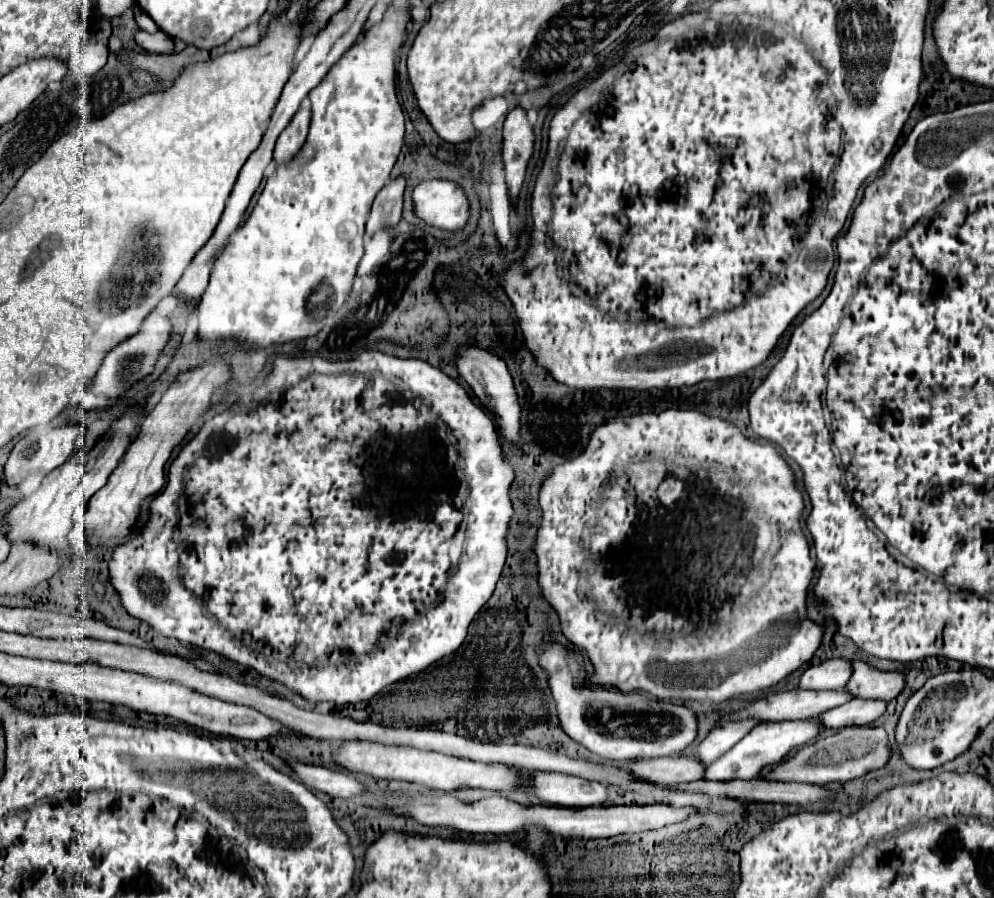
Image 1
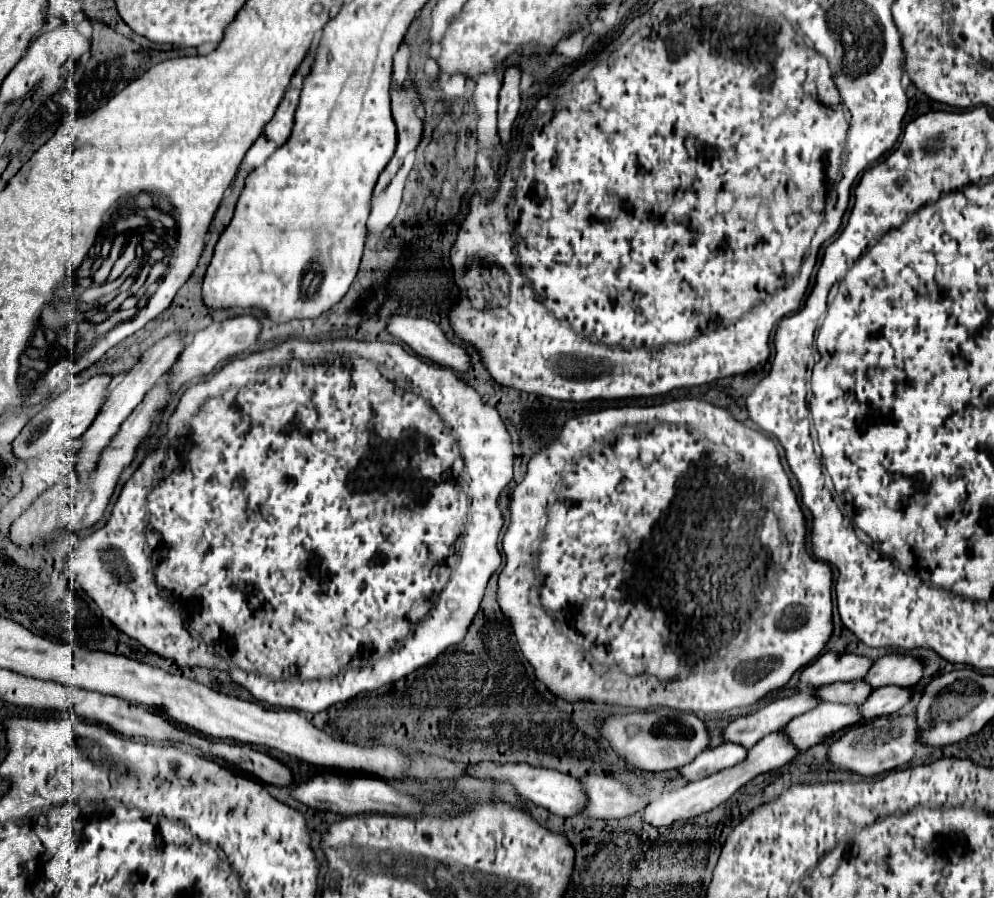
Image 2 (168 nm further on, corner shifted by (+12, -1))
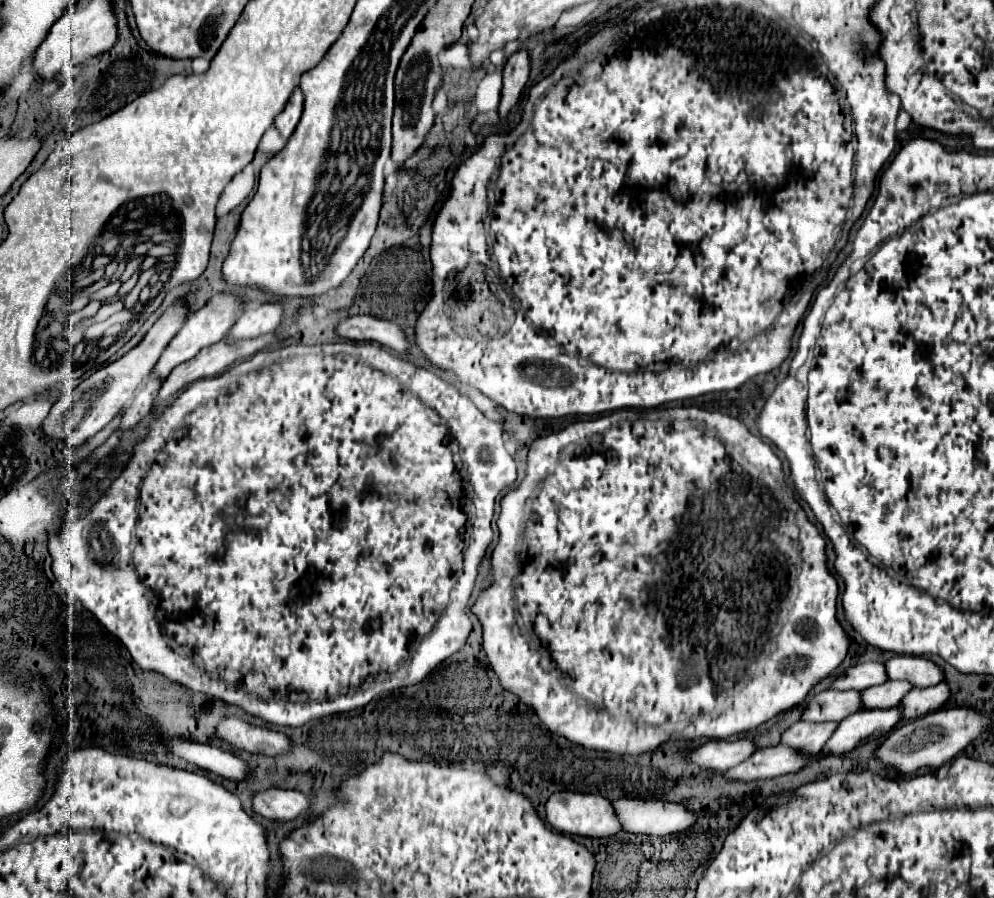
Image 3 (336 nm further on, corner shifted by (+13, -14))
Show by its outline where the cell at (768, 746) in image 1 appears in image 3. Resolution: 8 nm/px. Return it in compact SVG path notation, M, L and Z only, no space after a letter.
M889 708L889 710L869 710L869 712L857 712L845 720L839 722L839 728L825 744L825 752L829 754L845 754L853 748L879 740L887 736L897 724L901 722L901 708Z

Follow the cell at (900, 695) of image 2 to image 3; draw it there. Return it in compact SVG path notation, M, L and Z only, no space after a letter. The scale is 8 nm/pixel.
M945 682L933 686L933 688L913 688L901 702L903 706L903 718L913 720L919 716L925 716L933 710L939 710L947 704L951 692Z

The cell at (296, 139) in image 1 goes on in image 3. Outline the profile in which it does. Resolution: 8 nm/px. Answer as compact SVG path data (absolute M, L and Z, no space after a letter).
M299 88L293 90L291 98L287 100L283 112L277 116L275 120L275 126L279 128L279 132L283 134L283 138L289 138L291 132L295 130L299 118L301 118L301 112L303 112L303 94Z

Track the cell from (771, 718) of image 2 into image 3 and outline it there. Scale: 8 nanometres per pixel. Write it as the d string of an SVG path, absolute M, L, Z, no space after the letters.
M825 690L811 698L801 720L807 722L841 722L845 716L861 710L859 690Z

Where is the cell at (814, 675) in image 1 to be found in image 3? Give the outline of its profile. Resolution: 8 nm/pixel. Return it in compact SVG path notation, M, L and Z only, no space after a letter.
M863 662L849 668L843 676L833 682L835 690L865 690L887 682L885 666L879 662Z

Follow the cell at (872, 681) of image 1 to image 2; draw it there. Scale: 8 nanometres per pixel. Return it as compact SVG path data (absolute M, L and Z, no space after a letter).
M884 655L872 663L864 681L872 687L912 687L922 677L922 663L908 655Z

